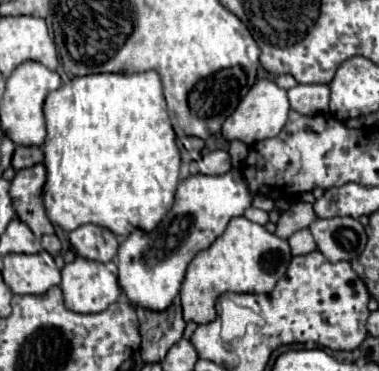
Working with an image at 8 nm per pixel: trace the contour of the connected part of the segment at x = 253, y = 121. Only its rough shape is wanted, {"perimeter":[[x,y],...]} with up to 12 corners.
{"perimeter":[[260,79],[224,121],[222,135],[248,145],[276,137],[288,95]]}

